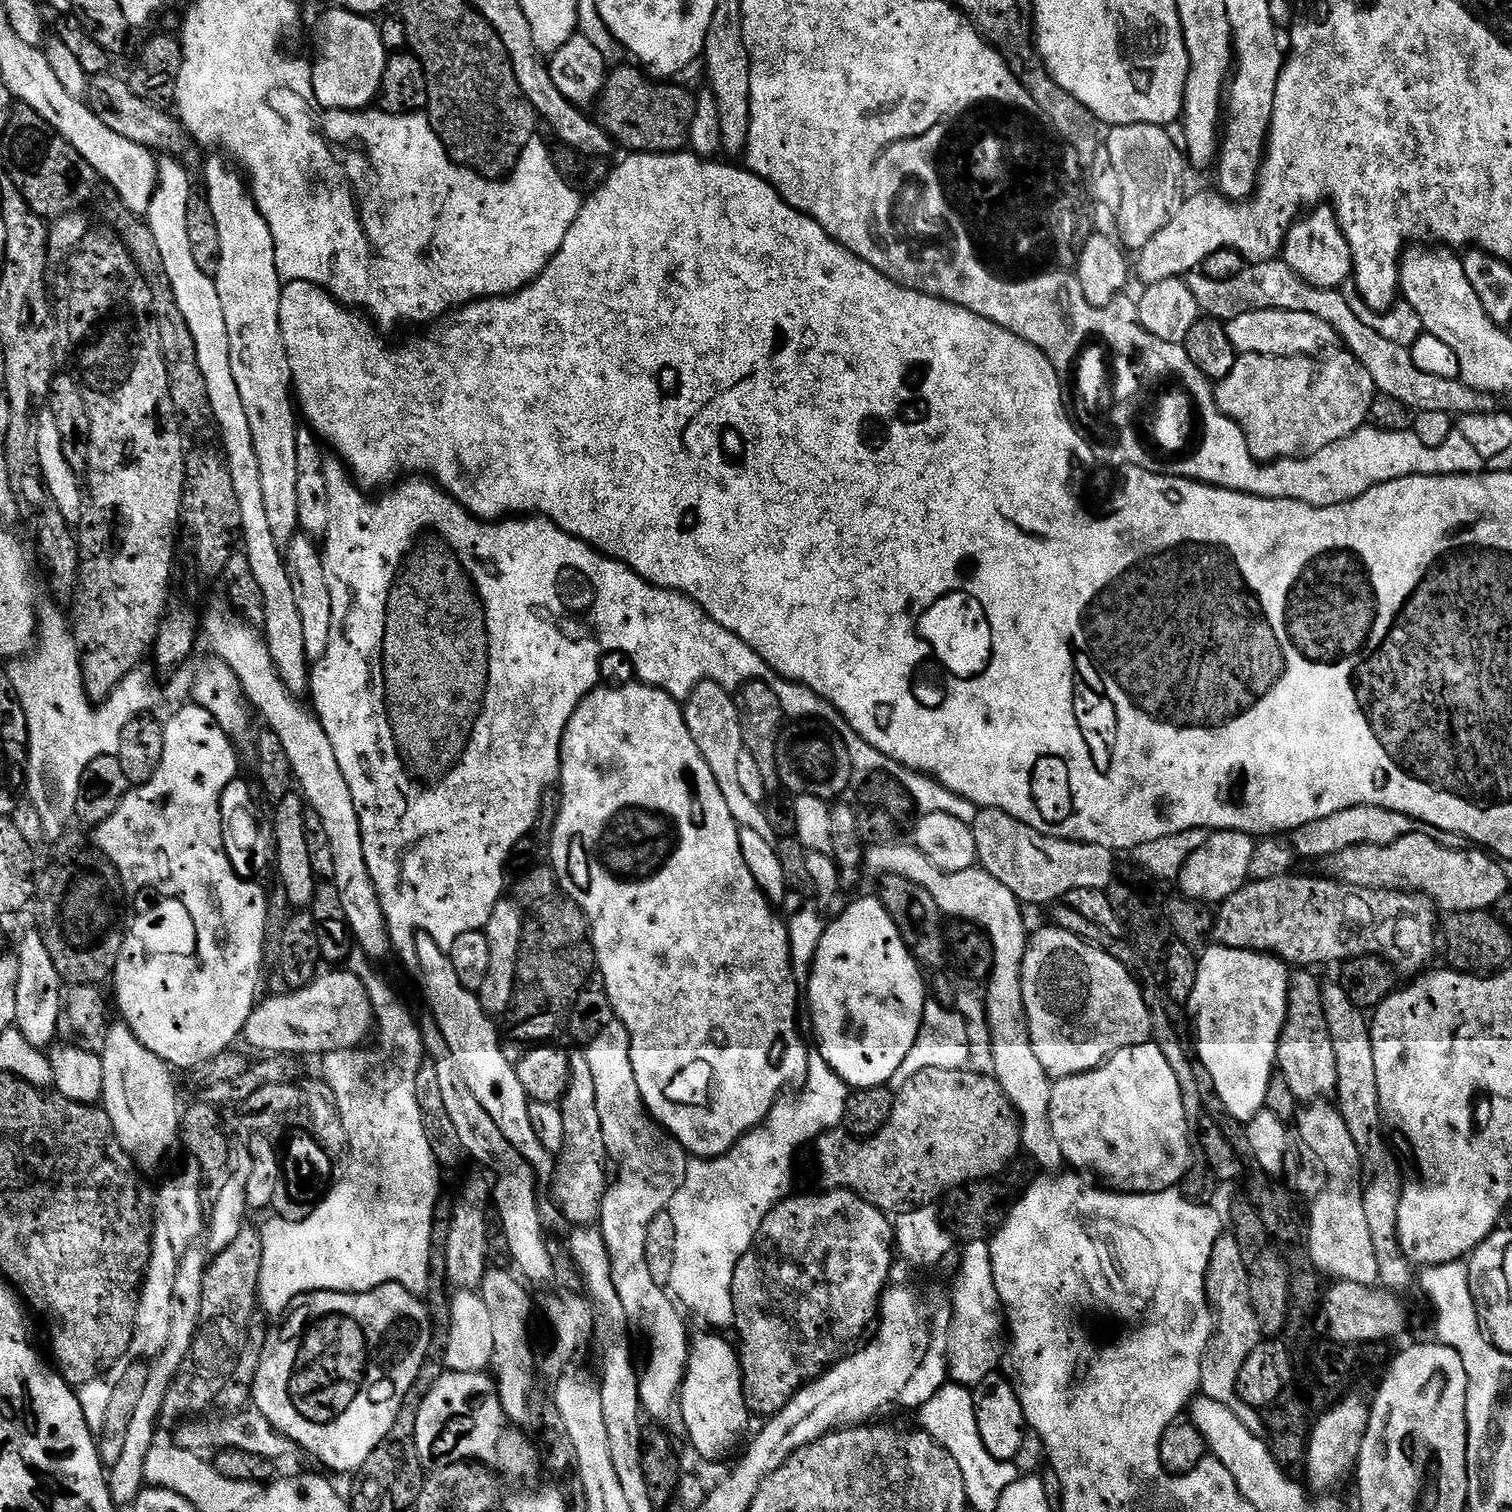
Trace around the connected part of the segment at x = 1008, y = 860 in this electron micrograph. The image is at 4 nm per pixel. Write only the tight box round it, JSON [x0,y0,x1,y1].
[970,808,1117,905]

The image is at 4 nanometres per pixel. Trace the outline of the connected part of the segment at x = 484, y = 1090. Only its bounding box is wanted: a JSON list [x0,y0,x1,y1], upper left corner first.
[415,932,554,1181]

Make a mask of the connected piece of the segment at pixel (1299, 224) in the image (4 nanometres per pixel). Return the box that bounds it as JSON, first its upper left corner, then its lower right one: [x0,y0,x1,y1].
[1282,202,1352,289]

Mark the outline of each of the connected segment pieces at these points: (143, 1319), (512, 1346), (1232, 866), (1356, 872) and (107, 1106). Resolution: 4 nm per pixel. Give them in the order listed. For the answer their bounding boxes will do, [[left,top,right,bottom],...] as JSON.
[[77,1230,178,1434],[480,1266,538,1428],[1179,830,1254,906],[1323,830,1510,914],[99,1022,182,1173]]

